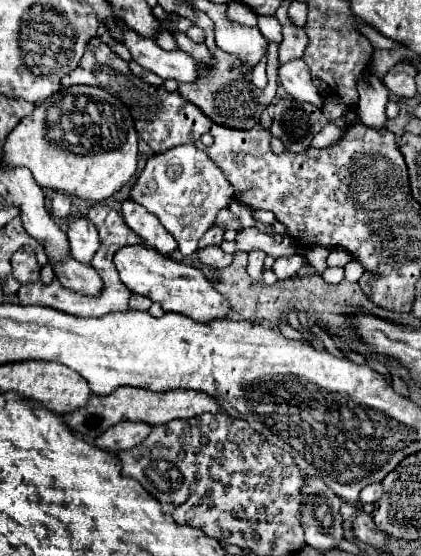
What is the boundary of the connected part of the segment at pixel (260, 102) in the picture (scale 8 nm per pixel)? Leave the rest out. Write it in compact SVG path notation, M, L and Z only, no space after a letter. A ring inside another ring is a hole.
M213 37L205 39L205 43L211 49L213 57L217 59L217 67L205 67L205 75L195 83L181 83L179 85L181 97L185 101L197 105L217 125L223 125L223 127L229 127L229 129L253 129L253 125L259 123L259 117L261 117L263 109L273 103L277 83L269 83L265 89L253 87L249 83L247 75L243 75L239 71L241 61L237 57L233 57L233 55L221 51L219 47L215 47ZM211 99L213 99L213 107L211 107Z

